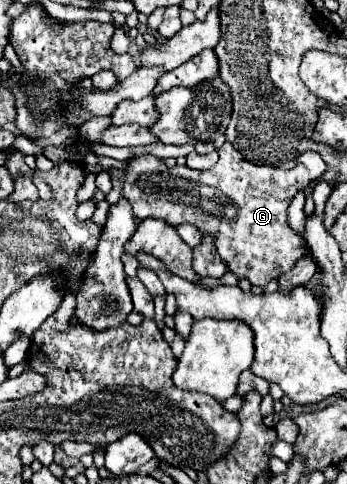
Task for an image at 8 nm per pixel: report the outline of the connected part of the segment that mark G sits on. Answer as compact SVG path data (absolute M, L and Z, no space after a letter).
M224 142L218 154L220 160L210 170L192 170L188 166L168 168L156 156L132 158L126 166L122 196L130 200L140 220L162 218L172 226L188 222L202 234L214 234L218 254L228 268L238 278L246 278L254 286L264 286L290 270L306 254L304 238L290 228L286 210L298 190L304 190L326 172L326 162L318 152L304 152L292 170L270 168L244 160L230 142Z

